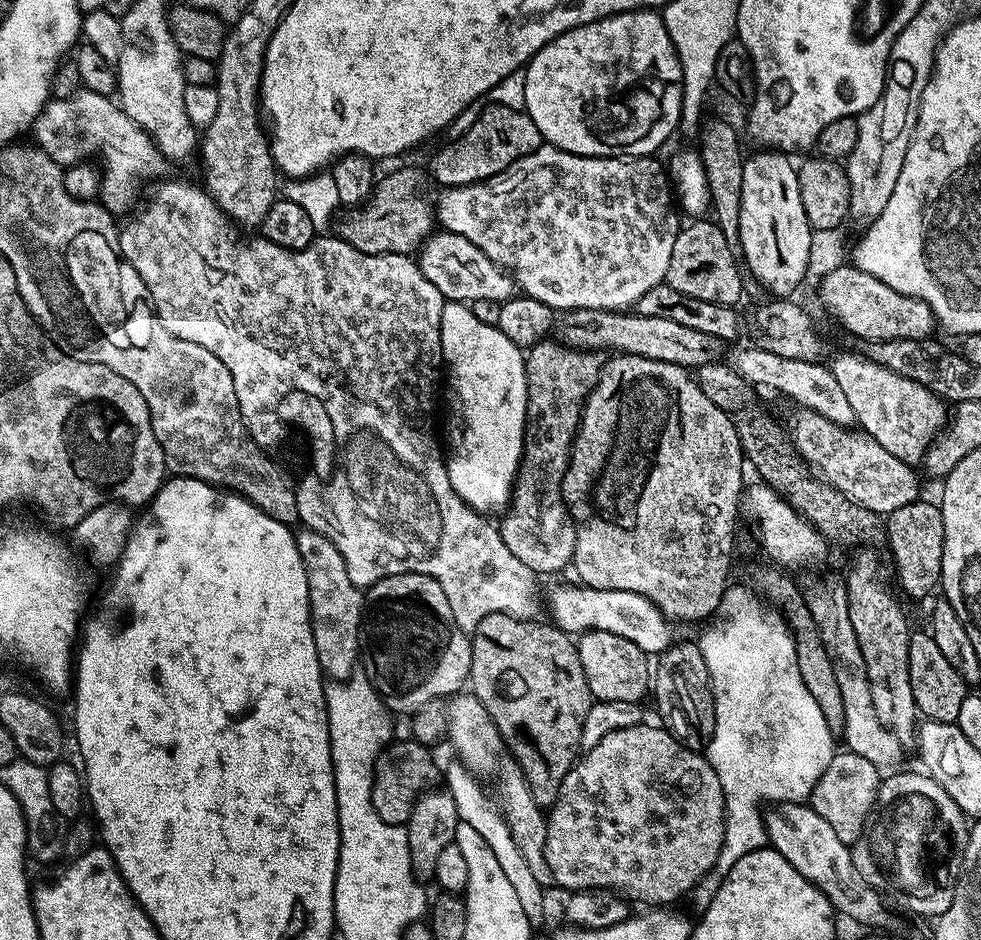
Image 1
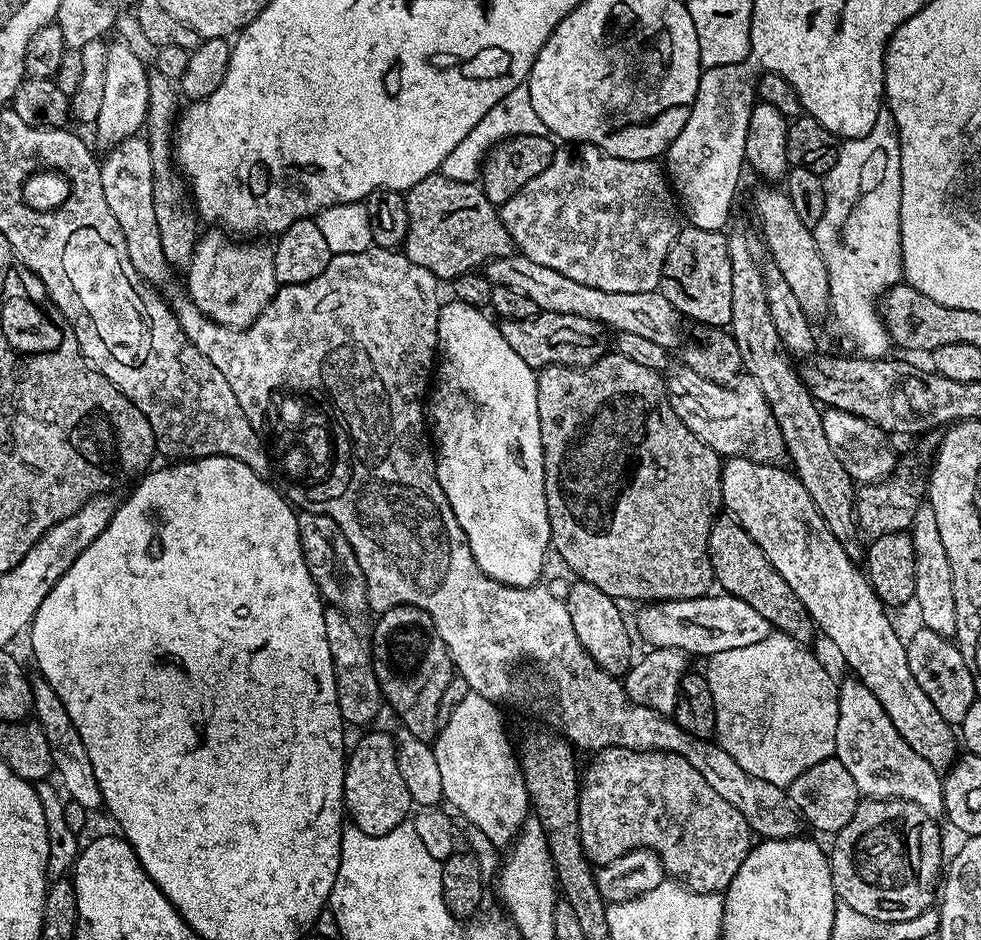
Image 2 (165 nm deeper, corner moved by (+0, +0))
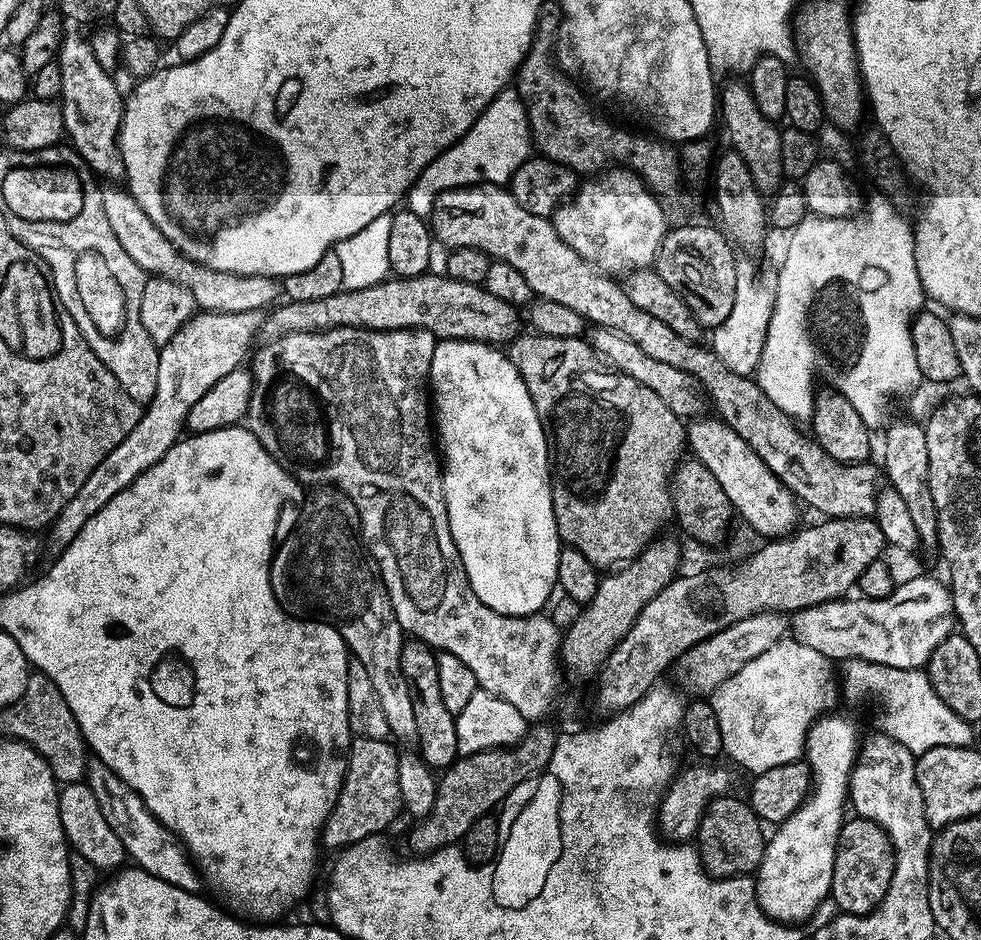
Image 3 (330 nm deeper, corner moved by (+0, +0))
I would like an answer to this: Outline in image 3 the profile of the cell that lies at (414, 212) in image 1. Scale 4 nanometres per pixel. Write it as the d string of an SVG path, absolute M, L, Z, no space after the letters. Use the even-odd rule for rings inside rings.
M482 184L470 188L452 188L448 192L441 192L432 207L430 227L433 237L439 243L441 240L446 246L445 249L477 248L492 260L510 262L510 266L514 266L514 270L519 270L522 278L526 278L530 290L539 299L570 306L571 310L580 314L589 325L614 330L618 334L630 338L630 342L634 342L634 346L638 346L638 350L646 350L646 354L650 354L650 358L655 358L657 362L666 362L666 366L678 366L678 370L686 370L686 374L690 374L700 383L711 407L712 404L716 407L715 415L719 419L725 420L749 444L754 450L754 454L758 454L758 458L762 458L762 462L766 462L766 466L770 466L772 473L791 490L792 495L801 505L809 504L814 511L821 512L819 515L824 518L868 518L875 513L878 491L877 465L875 468L872 462L843 464L830 458L830 454L826 454L826 450L822 450L822 446L816 439L808 434L803 436L796 429L799 428L797 421L782 410L778 410L778 406L774 406L774 402L770 402L770 398L766 398L766 394L752 376L743 376L728 370L722 359L712 352L711 347L702 348L703 346L699 343L681 338L660 319L651 317L641 307L634 306L619 279L606 276L603 272L596 271L591 264L587 264L578 253L570 250L570 246L566 246L566 242L562 242L562 238L556 233L555 225L549 217L530 214L530 210L522 210L522 206L518 206L518 202L507 187Z

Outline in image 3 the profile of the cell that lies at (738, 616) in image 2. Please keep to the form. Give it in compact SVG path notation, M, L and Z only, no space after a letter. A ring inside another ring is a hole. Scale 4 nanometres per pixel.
M916 576L913 580L897 583L896 589L886 598L841 598L822 602L818 606L803 608L790 616L791 639L811 646L828 660L843 662L848 659L865 659L866 662L881 663L882 666L923 669L928 660L942 646L947 636L953 635L957 627L956 611L952 605L952 594L947 583L932 576Z

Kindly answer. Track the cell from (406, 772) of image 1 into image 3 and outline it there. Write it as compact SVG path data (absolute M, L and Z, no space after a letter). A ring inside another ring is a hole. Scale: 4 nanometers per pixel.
M355 737L348 750L348 769L344 771L344 785L336 799L334 810L328 816L322 833L322 844L325 849L343 849L349 844L356 844L365 840L367 836L380 836L383 828L388 828L396 820L396 815L401 815L400 791L398 790L398 762L401 753L396 752L397 745L391 739L379 740L378 738Z

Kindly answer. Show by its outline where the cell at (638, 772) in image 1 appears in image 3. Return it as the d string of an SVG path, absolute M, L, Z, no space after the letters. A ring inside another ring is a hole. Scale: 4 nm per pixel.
M736 794L711 800L704 810L704 817L700 819L699 828L696 829L695 847L704 869L712 876L747 876L755 873L764 857L766 832L764 836L762 821L751 804L741 797L740 800Z

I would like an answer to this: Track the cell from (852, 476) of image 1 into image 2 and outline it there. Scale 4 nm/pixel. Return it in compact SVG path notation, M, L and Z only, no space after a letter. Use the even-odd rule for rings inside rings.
M685 366L674 368L666 376L670 406L680 421L698 439L706 442L706 446L724 458L741 456L763 464L776 464L779 456L785 455L784 439L770 410L770 402L766 402L766 394L762 394L758 382L754 382L752 376L741 375L729 386L707 381Z

